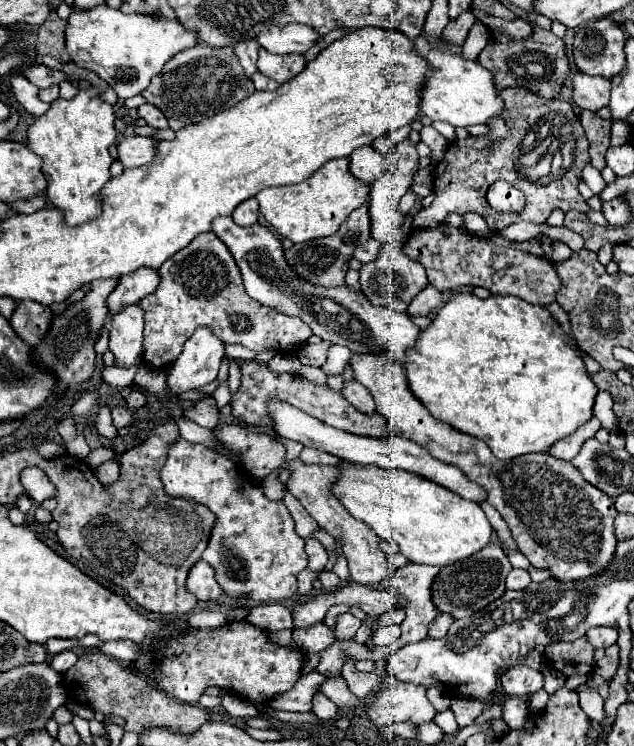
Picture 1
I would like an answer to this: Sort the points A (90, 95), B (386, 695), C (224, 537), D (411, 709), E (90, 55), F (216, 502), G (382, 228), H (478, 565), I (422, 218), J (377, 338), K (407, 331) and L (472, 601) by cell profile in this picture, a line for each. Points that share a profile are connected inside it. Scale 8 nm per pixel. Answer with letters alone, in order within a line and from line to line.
A
B D
C F
E
G
H L
I
J K

